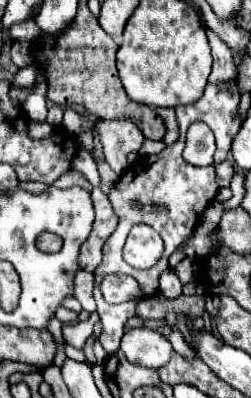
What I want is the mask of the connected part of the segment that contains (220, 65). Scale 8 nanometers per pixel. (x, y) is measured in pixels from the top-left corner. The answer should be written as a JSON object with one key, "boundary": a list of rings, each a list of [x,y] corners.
{"boundary":[[[202,20],[204,24],[204,30],[208,34],[208,42],[210,42],[210,48],[212,48],[212,58],[214,58],[214,64],[212,64],[212,74],[210,74],[210,80],[212,82],[228,82],[230,78],[234,78],[234,62],[232,62],[232,52],[230,48],[224,44],[224,40],[220,36],[216,36],[208,26],[206,22]]]}

